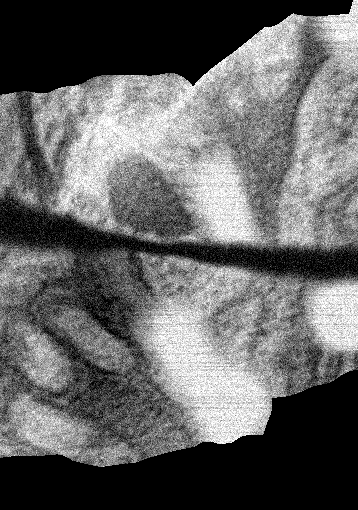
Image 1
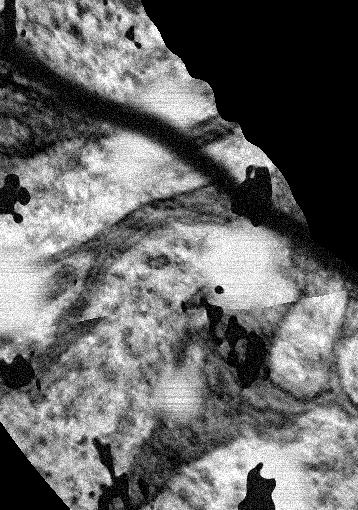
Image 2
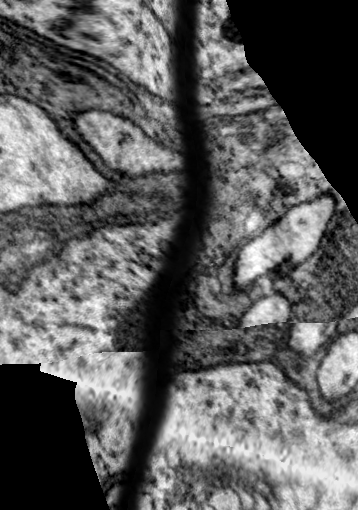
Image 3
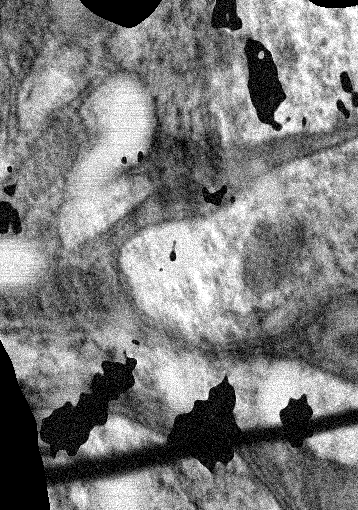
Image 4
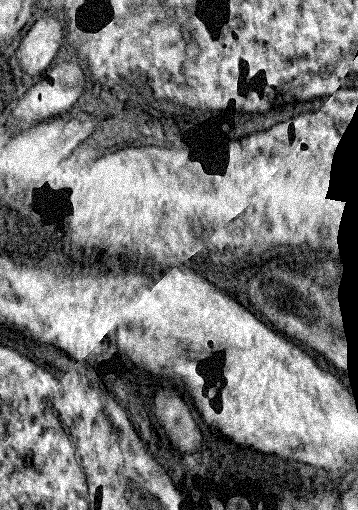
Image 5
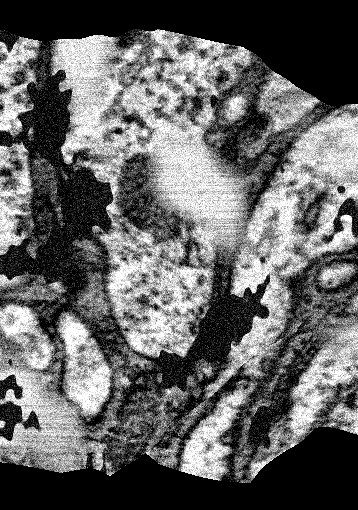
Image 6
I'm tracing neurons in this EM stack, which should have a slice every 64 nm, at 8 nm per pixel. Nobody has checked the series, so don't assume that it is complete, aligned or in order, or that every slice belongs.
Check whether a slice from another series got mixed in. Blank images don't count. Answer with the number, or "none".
none

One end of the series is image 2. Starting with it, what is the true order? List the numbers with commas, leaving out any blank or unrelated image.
2, 5, 4, 6, 1, 3

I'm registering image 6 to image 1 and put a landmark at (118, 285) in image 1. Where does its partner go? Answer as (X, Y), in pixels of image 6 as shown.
(76, 293)

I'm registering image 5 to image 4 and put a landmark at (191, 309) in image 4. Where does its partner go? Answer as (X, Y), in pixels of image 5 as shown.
(127, 229)

